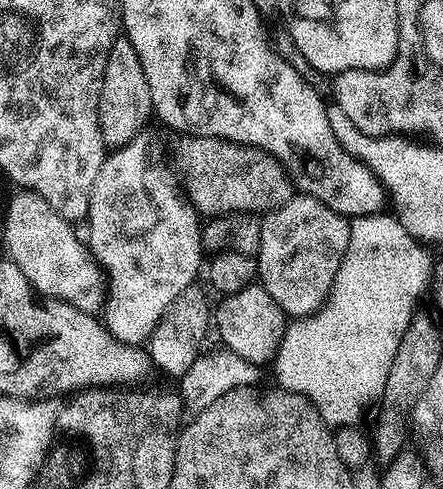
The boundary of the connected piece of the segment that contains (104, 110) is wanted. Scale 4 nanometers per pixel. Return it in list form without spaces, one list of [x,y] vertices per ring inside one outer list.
[[[118,36],[107,56],[107,64],[101,81],[101,95],[99,96],[99,124],[106,147],[125,146],[130,140],[138,137],[144,131],[141,129],[144,128],[145,121],[151,118],[152,114],[151,88],[147,88],[147,76],[143,76],[143,64],[139,64],[139,56],[135,52],[135,48],[131,48],[128,38]]]

